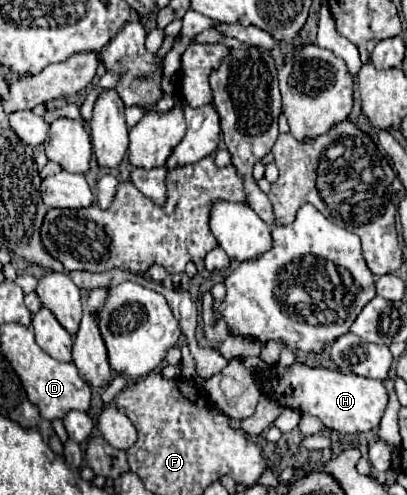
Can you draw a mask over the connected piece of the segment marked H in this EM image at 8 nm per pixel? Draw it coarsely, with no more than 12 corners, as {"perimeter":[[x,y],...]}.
{"perimeter":[[306,363],[254,377],[340,437],[378,427],[382,381]]}

